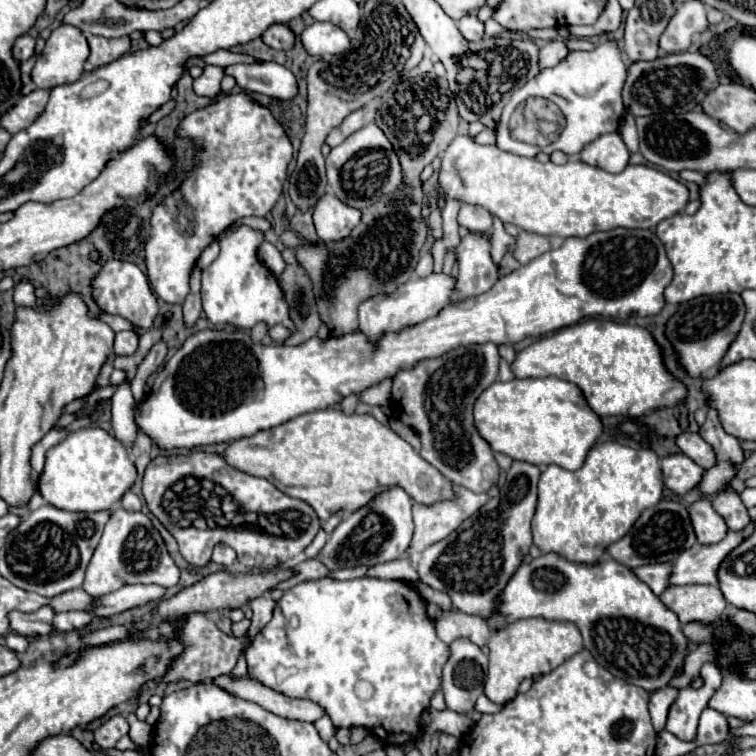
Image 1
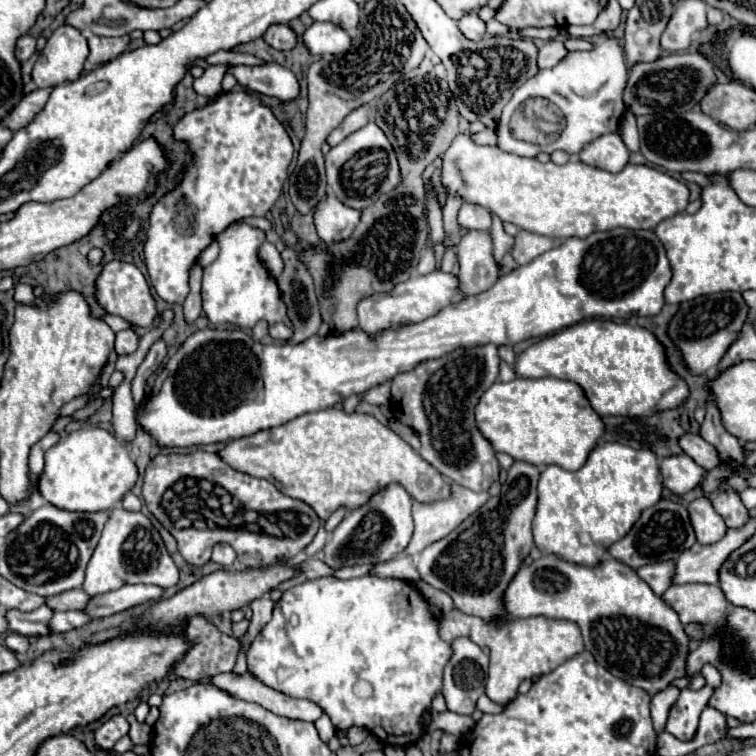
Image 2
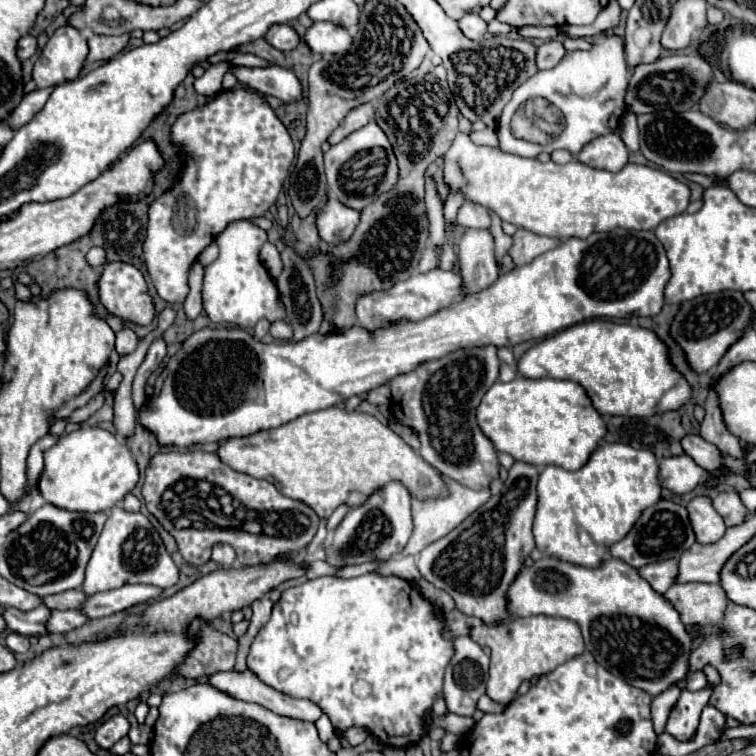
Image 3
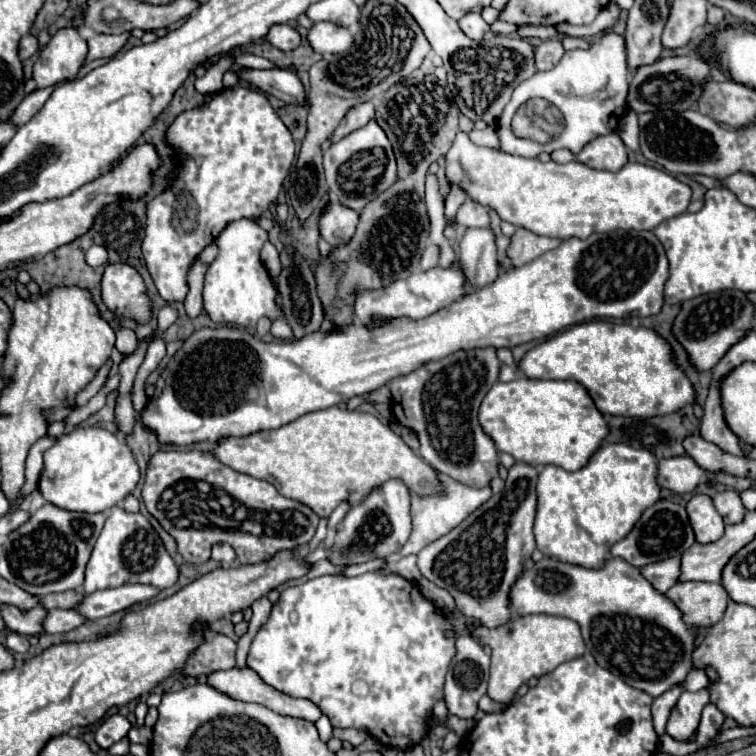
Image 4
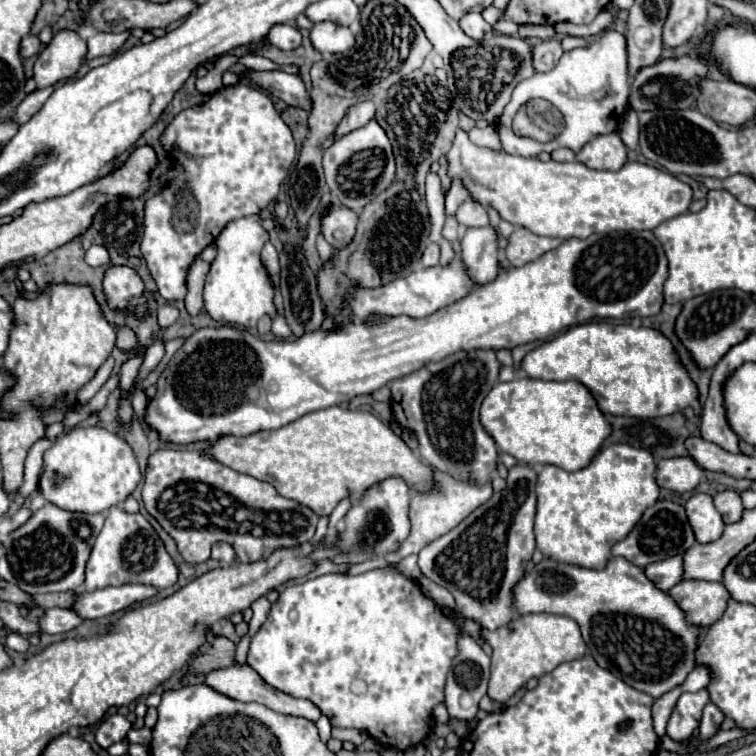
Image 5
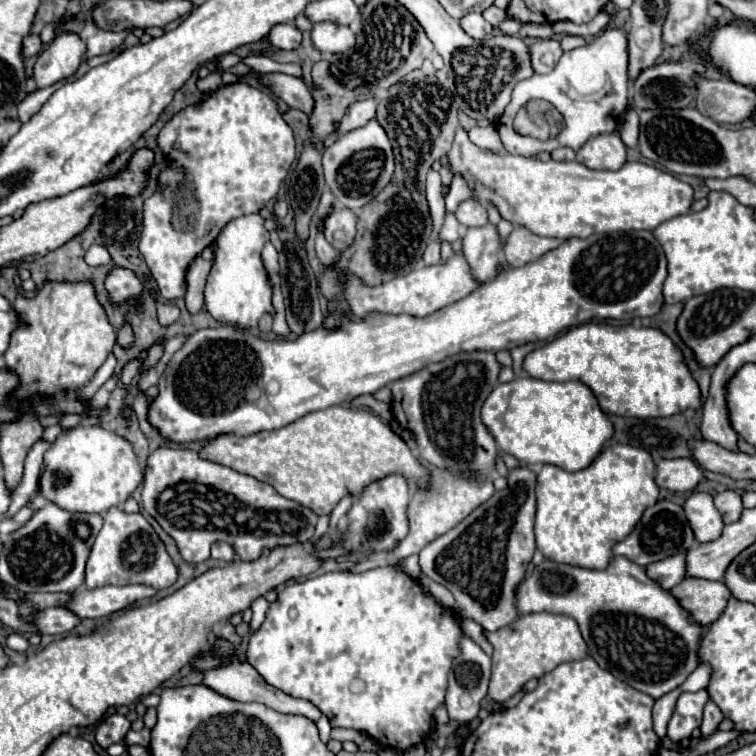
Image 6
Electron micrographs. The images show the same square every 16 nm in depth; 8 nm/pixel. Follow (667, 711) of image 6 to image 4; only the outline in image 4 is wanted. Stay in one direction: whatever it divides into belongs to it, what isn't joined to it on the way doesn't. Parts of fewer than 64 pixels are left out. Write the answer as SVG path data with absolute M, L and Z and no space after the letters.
M676 686L668 692L664 692L662 696L654 698L654 704L652 704L652 718L654 718L654 730L658 736L662 736L666 732L666 722L668 722L668 716L672 712L672 708L676 706L676 700L680 696L682 688Z

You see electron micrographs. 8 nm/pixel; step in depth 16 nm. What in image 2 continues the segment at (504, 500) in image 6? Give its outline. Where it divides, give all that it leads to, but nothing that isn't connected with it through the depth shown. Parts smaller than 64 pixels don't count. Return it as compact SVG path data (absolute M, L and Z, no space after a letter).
M514 462L508 470L508 478L502 486L500 500L494 504L480 506L472 516L468 516L456 530L452 530L442 540L430 544L420 552L418 560L418 572L422 580L432 584L438 590L444 590L452 596L454 606L470 616L482 618L486 624L492 624L494 620L506 618L504 612L504 588L512 582L512 576L520 570L524 558L530 554L534 540L532 540L532 518L536 512L536 484L538 484L540 470L528 462Z

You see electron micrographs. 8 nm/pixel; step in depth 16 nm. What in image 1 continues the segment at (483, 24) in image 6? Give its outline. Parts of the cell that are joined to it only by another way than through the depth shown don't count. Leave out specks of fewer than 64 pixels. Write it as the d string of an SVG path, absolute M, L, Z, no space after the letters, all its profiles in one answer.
M468 14L468 16L460 18L460 20L456 22L456 26L460 28L460 32L462 32L462 36L464 36L466 40L478 42L478 40L484 38L484 22L480 22L478 16L474 16L474 14Z

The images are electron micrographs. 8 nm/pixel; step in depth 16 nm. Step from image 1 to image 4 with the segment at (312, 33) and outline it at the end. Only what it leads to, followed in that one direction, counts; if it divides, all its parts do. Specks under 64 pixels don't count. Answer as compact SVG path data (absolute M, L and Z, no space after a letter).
M316 22L310 30L308 30L308 40L312 44L312 48L320 54L338 54L338 52L346 52L352 46L352 34L348 28L344 26L336 26L332 22Z

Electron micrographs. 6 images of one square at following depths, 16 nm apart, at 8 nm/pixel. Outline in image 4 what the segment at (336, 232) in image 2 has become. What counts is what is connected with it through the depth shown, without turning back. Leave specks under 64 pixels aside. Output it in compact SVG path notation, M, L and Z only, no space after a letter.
M330 202L320 216L320 234L332 246L344 246L354 236L358 224L358 214L338 202Z

